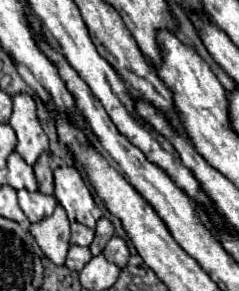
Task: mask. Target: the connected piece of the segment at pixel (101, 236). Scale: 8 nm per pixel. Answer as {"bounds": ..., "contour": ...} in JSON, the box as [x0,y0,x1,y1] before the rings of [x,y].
{"bounds":[90,217,114,255],"contour":[[[106,217],[98,219],[98,225],[96,225],[96,237],[94,237],[92,245],[90,245],[92,255],[100,255],[102,249],[104,249],[104,245],[110,241],[112,235],[114,235],[114,227],[112,227],[112,223],[110,223]]]}

